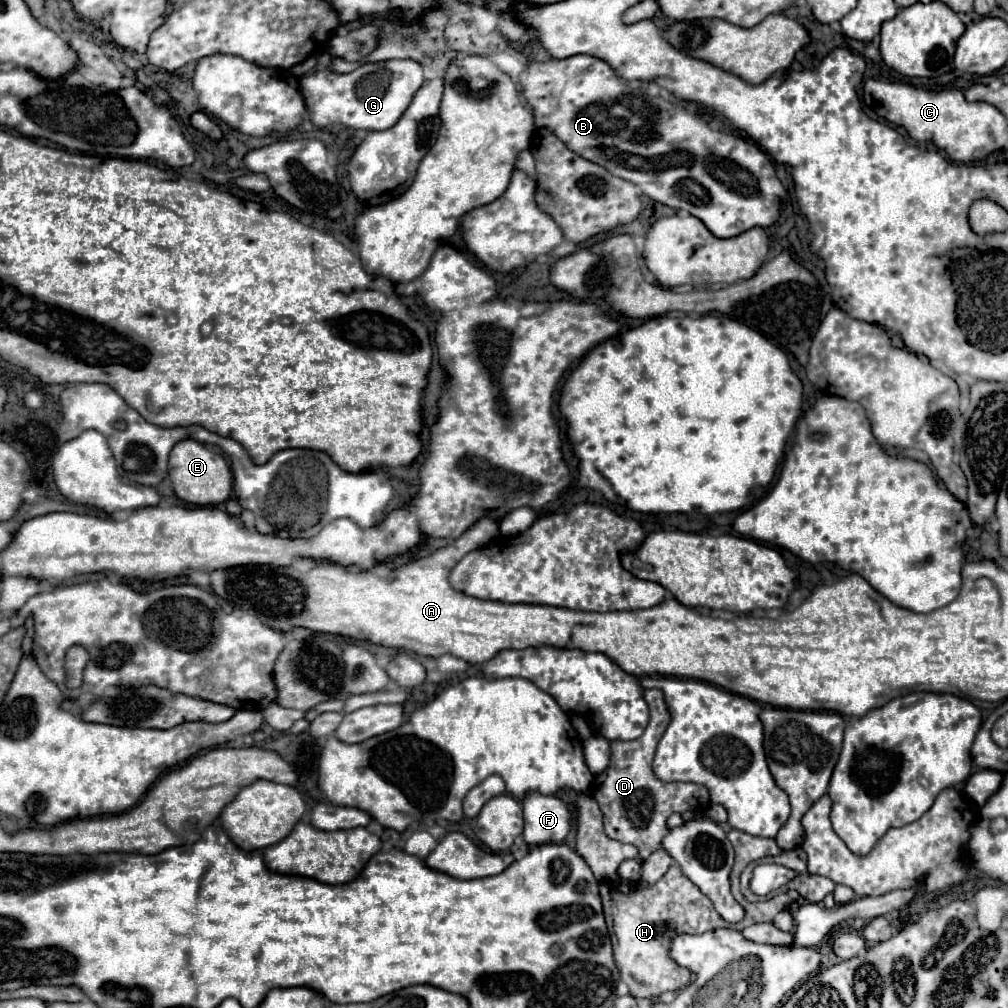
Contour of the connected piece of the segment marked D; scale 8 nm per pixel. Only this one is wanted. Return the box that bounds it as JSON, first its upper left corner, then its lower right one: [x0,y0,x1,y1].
[591,689,711,859]

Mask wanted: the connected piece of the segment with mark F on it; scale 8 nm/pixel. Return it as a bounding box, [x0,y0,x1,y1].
[523,793,571,845]

